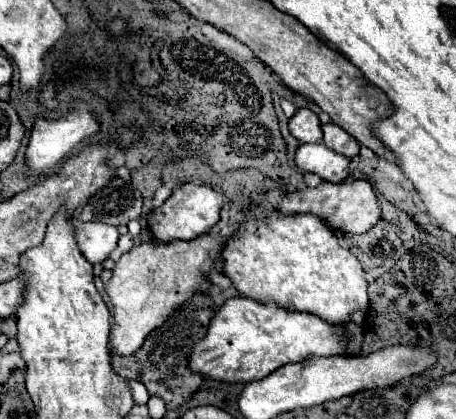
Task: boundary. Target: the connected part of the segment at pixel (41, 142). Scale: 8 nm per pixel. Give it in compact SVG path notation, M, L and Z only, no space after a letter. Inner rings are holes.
M74 102L72 104L74 110L64 116L58 122L50 122L50 120L36 120L32 136L30 136L30 144L26 150L26 164L30 168L30 172L44 172L48 168L54 168L64 156L68 156L84 138L90 138L98 132L98 122L94 120L94 116L90 114L88 106L84 102Z

